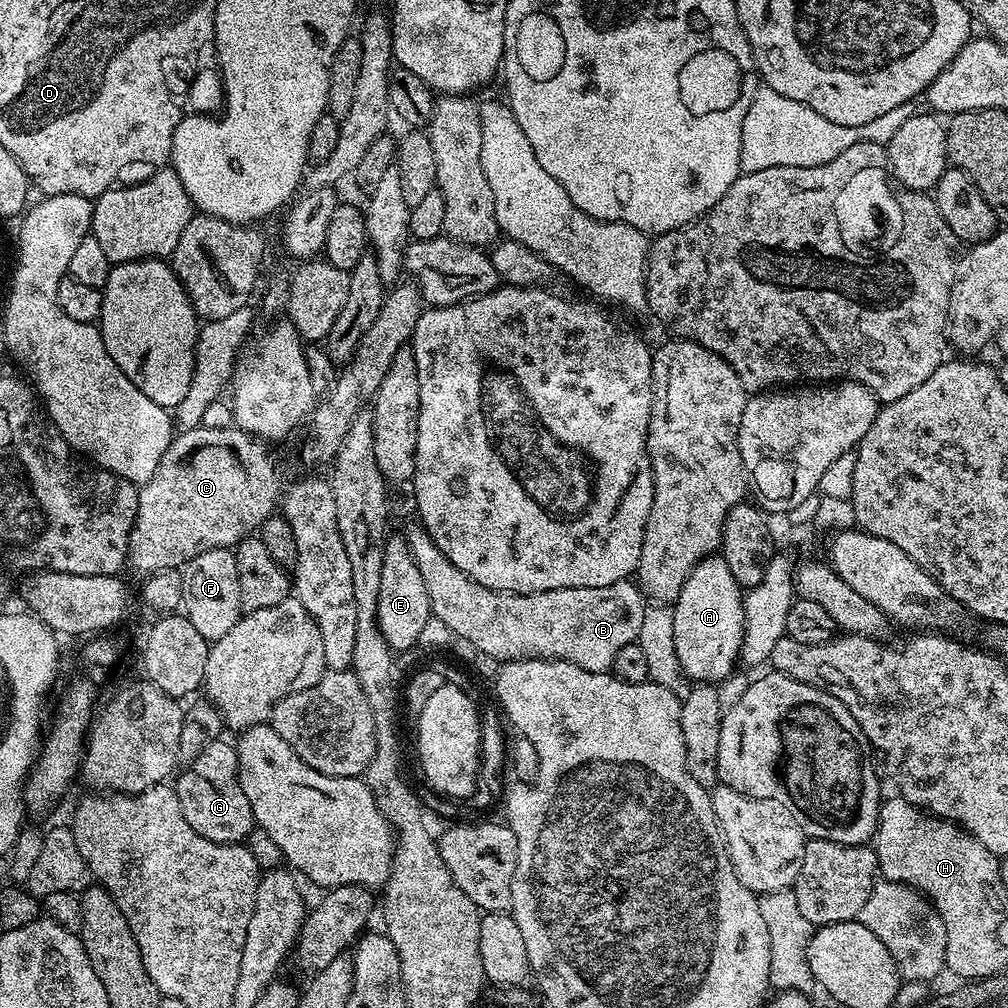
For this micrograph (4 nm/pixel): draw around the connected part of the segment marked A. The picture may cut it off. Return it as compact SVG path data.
M723 555L708 556L686 578L675 604L671 605L674 618L674 650L678 650L678 662L689 681L702 684L719 685L740 660L740 647L744 637L744 592L740 583L730 574L730 566L726 566Z

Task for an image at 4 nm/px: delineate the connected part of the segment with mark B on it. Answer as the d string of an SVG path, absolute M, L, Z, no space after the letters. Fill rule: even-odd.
M415 526L406 532L408 549L418 566L418 574L422 574L422 582L426 582L426 594L430 598L433 616L437 616L446 626L450 626L453 637L472 644L475 650L493 655L499 662L510 660L569 660L572 664L582 666L582 670L591 672L607 672L614 662L614 654L622 650L622 646L637 643L640 627L646 607L646 597L631 579L614 582L614 586L598 586L597 588L567 588L566 590L550 590L549 592L531 592L523 596L517 592L499 592L490 590L474 578L462 574L432 539L423 527Z

